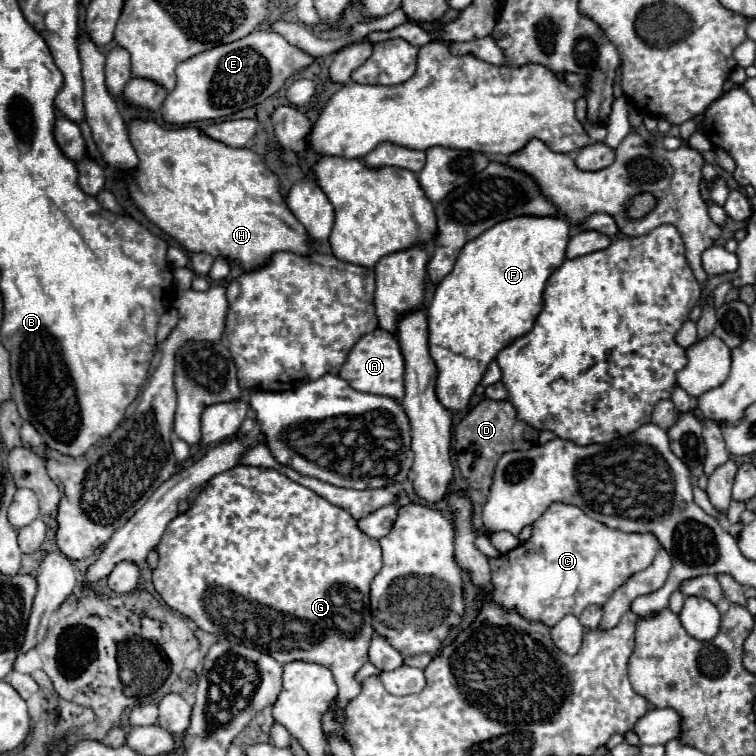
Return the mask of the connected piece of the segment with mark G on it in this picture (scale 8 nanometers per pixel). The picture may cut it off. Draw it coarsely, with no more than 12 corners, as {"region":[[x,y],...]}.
{"region":[[272,468],[210,480],[152,582],[360,694],[378,540]]}

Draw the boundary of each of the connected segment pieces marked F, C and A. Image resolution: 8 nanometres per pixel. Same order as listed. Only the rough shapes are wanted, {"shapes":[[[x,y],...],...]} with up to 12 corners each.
{"shapes":[[[516,216],[468,242],[426,312],[436,394],[466,408],[526,334],[570,224]],[[570,504],[490,558],[494,600],[554,626],[660,550]],[[392,332],[364,334],[340,376],[360,392],[404,398]]]}

